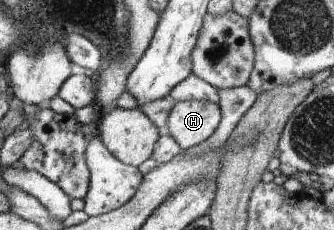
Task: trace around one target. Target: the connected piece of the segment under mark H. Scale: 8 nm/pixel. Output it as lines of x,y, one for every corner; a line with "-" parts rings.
211,100
179,102
169,114
167,134
187,150
215,134
221,124
221,114
221,106

